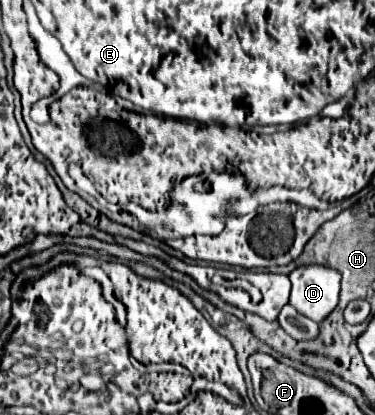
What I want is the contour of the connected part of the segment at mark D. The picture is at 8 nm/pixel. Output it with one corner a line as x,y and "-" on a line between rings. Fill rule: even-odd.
300,266
290,274
290,304
314,322
322,322
338,306
340,272
328,266

